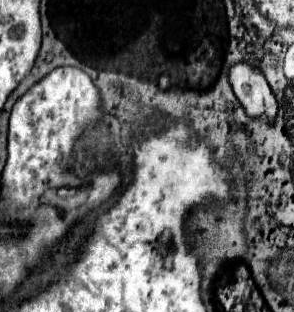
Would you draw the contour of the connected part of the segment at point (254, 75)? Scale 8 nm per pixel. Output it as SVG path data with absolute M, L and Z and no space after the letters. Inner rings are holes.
M246 61L236 63L230 67L228 81L234 89L234 95L238 97L238 101L242 103L242 107L250 117L258 117L258 115L276 117L278 105L260 69L252 67Z

